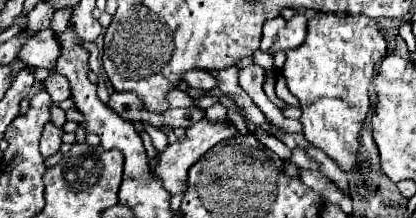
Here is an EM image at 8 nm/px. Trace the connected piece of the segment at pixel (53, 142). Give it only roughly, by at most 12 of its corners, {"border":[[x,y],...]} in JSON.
{"border":[[52,122],[44,126],[40,152],[54,156],[62,144],[62,130]]}

